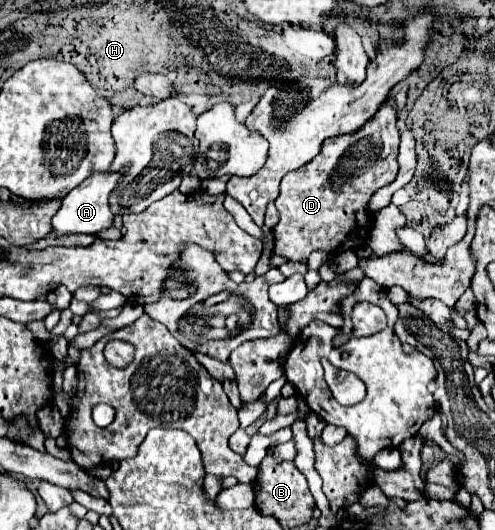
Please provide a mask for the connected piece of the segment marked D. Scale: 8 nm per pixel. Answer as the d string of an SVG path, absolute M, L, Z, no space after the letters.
M383 103L373 119L359 131L325 141L321 153L313 161L287 173L281 181L279 197L275 201L279 223L273 227L273 253L287 261L307 263L313 251L339 255L347 249L361 249L367 243L363 239L367 239L371 229L373 211L367 207L371 195L397 177L397 149L397 117L389 103Z

